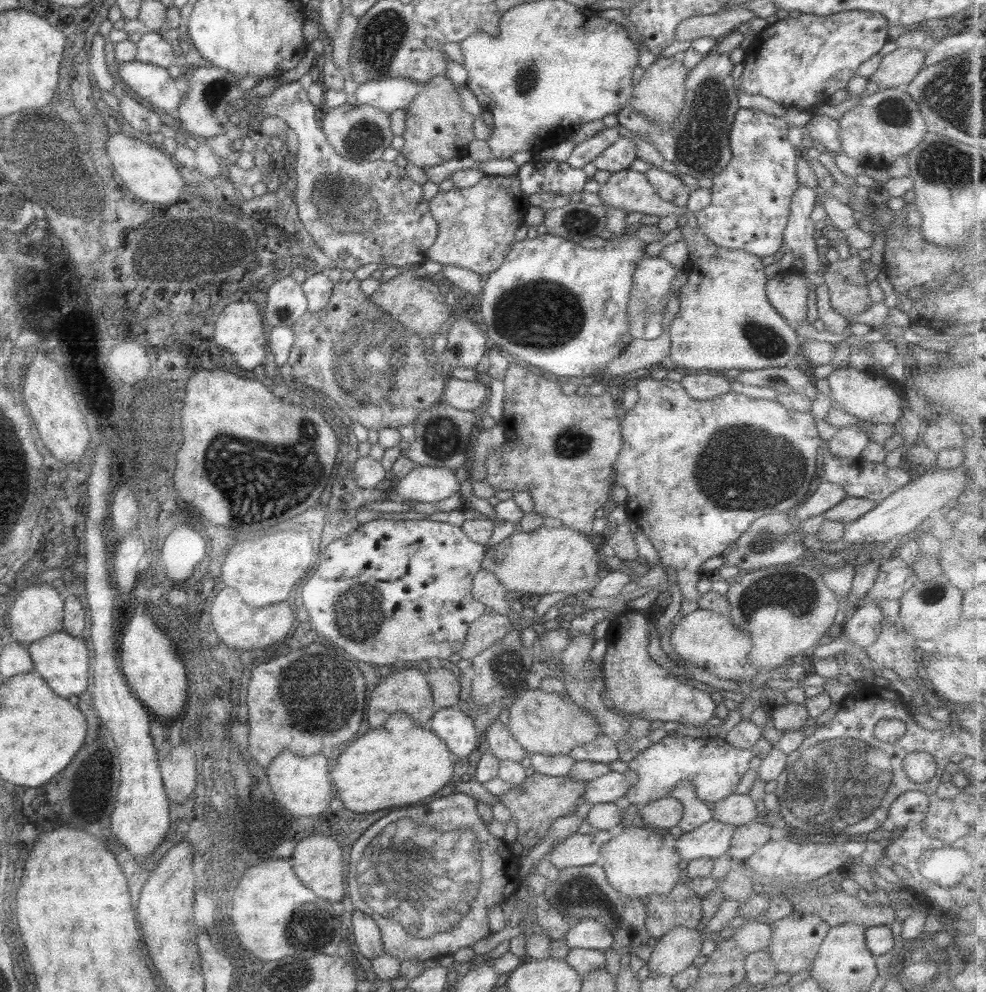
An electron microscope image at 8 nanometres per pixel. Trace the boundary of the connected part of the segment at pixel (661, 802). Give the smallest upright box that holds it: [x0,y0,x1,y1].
[638,796,682,831]

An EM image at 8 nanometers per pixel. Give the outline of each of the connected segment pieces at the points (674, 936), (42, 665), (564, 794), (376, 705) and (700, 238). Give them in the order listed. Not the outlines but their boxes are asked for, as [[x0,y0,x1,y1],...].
[[644,927,703,976],[26,630,90,698],[499,773,586,849],[365,667,435,728],[666,221,800,372]]

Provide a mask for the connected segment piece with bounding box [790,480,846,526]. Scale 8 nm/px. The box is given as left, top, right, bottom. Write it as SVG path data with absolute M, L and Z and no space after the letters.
M821 480L815 488L815 492L791 510L790 516L796 526L812 516L822 514L825 510L841 502L845 497L845 491L841 490L838 485Z

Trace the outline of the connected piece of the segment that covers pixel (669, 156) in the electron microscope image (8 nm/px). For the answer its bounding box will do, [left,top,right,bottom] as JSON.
[615,49,738,179]

